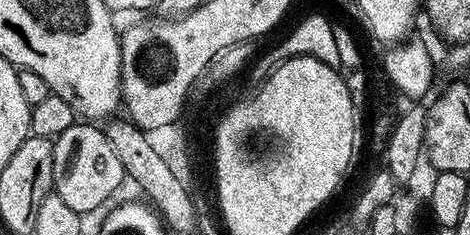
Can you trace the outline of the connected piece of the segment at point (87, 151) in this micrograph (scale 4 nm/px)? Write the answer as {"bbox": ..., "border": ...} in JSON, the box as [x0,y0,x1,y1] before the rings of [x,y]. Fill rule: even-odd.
{"bbox":[53,124,125,215],"border":[[[77,124],[66,128],[53,141],[54,192],[80,215],[107,203],[125,176],[122,160],[114,152],[107,133],[96,124]]]}

